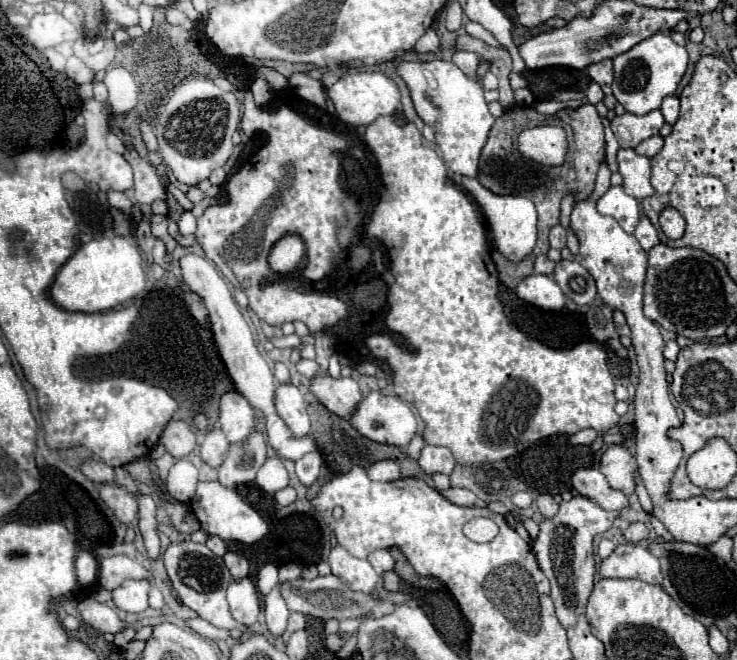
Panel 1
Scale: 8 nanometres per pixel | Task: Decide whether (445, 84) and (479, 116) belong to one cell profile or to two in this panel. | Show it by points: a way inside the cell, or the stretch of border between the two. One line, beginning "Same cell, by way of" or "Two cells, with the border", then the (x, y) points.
Same cell, by way of (460, 107)

